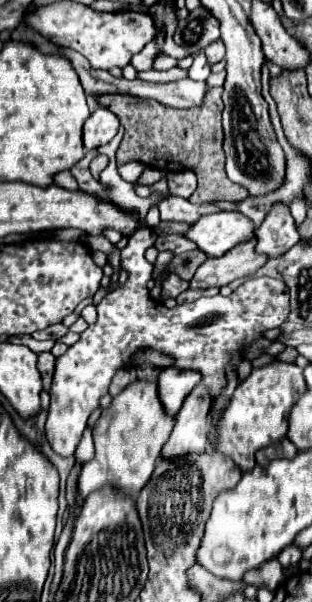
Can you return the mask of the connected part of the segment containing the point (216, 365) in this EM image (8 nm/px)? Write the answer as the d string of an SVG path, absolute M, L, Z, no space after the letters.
M149 227L139 229L135 237L129 237L129 245L121 251L121 267L129 271L127 283L103 297L97 305L97 321L89 325L81 333L79 341L55 363L45 431L51 447L63 457L75 453L87 427L87 419L99 407L99 399L107 393L113 375L127 367L139 351L153 349L169 355L177 369L199 371L199 383L211 393L211 397L217 397L227 387L227 367L233 367L237 373L237 367L243 361L243 349L251 341L263 337L265 331L281 327L291 313L289 289L283 281L273 277L251 277L229 297L201 297L193 303L175 305L171 309L153 301L147 289L153 265L147 263L145 251L155 243L155 239L157 235Z

